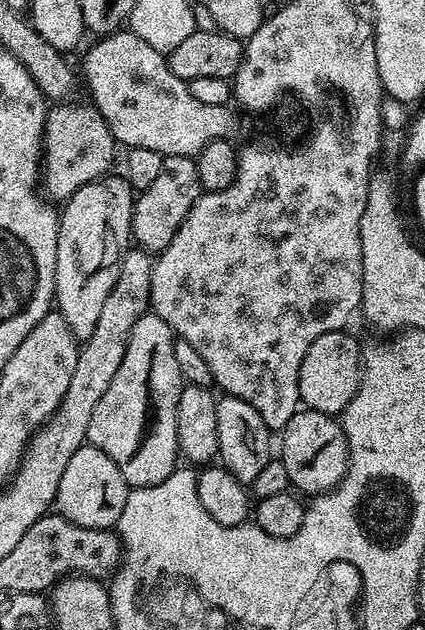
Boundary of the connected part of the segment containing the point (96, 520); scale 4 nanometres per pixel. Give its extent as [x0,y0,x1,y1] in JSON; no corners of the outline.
[55,443,130,529]

